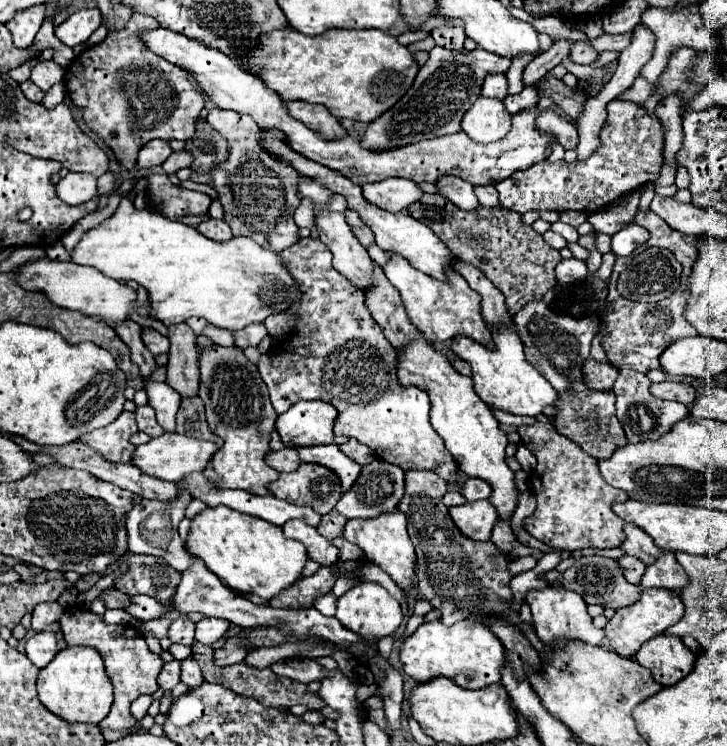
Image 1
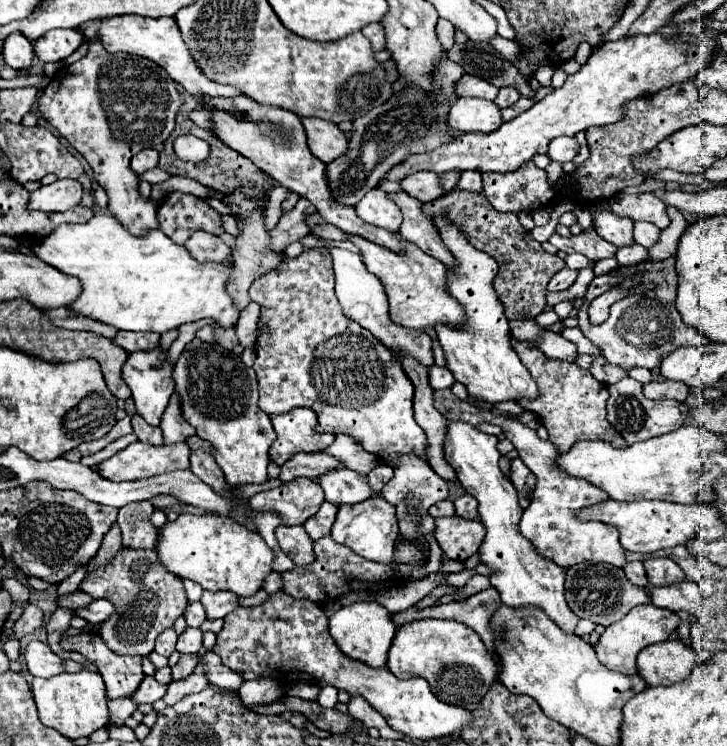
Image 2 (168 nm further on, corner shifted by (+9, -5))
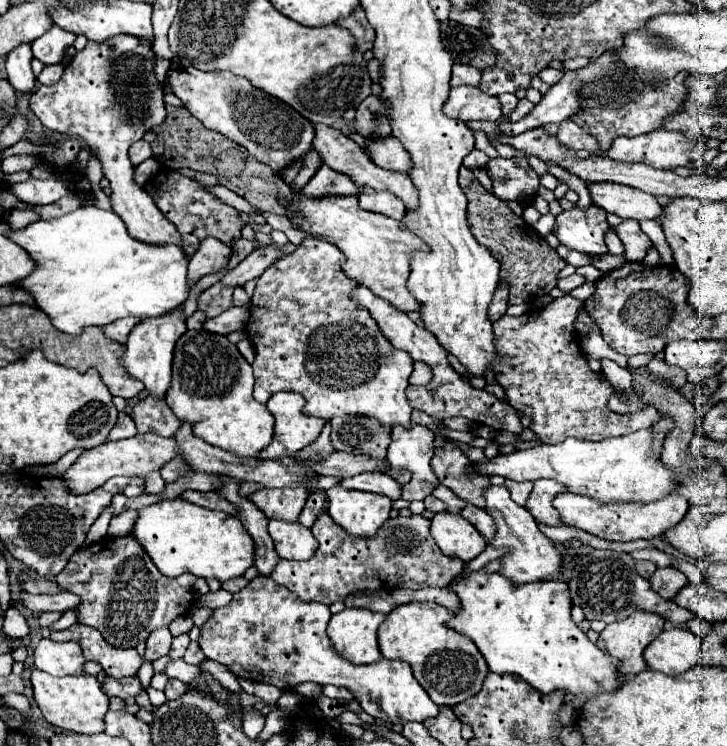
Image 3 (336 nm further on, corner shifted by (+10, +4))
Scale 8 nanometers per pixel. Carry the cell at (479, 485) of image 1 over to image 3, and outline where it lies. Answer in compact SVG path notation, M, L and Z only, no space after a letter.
M466 504L466 508L460 512L460 516L466 518L468 522L472 522L486 540L492 538L492 516L484 508L478 508L474 504Z

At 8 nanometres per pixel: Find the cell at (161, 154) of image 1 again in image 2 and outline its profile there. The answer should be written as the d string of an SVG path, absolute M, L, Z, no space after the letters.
M143 149L143 151L139 151L137 155L133 155L133 159L131 159L131 169L133 169L137 175L141 175L141 173L157 167L157 163L159 163L159 153L157 153L155 149Z

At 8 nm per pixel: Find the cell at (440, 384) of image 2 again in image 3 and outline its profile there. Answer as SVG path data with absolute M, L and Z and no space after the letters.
M414 362L414 372L410 376L410 384L428 384L432 380L432 368L424 362Z

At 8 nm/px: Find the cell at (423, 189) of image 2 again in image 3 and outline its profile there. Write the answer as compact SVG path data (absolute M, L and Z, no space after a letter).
M394 136L384 138L384 142L368 142L368 150L372 152L374 162L384 170L408 174L414 168L410 154Z

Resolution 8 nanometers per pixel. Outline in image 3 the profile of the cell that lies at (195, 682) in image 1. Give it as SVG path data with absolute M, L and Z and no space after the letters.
M190 642L190 646L186 648L186 654L184 654L182 660L184 660L186 664L200 664L200 662L206 660L206 656L204 656L202 648L198 646L198 642Z

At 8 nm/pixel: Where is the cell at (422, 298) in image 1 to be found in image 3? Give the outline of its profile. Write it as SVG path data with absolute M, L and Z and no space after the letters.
M298 192L296 202L292 202L292 210L304 216L304 222L294 222L294 226L304 228L308 234L320 236L332 244L336 244L344 256L344 272L368 286L374 294L390 302L400 312L420 310L420 302L408 292L406 280L410 276L410 262L416 250L426 252L428 246L408 228L402 228L402 222L392 220L390 216L366 212L358 206L358 198L308 198Z

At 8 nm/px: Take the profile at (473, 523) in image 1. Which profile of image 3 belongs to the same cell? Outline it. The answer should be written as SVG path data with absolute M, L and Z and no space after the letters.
M442 512L432 518L432 538L446 556L470 562L486 548L486 538L460 514Z

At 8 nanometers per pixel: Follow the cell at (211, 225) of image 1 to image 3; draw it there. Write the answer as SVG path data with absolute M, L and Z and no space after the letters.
M204 238L198 246L198 250L190 256L190 266L188 266L188 278L192 278L194 282L210 272L216 272L220 268L226 266L228 258L230 258L228 246L218 240L218 238Z

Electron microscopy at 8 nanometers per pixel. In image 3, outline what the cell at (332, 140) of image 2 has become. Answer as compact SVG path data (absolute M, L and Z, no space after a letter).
M314 124L314 130L316 130L314 150L320 154L322 162L328 164L328 166L332 166L334 170L344 170L344 174L348 174L350 178L354 178L354 182L360 186L360 192L372 194L372 192L386 190L386 192L396 194L406 204L408 210L416 210L418 208L418 190L414 188L414 184L412 184L412 180L410 180L408 174L388 172L388 170L382 170L380 166L372 164L370 158L364 154L364 150L354 140L350 140L346 134L342 134L340 130L336 130L332 126Z

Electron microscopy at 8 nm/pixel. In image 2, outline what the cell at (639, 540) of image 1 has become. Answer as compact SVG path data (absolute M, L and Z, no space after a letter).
M669 557L647 559L647 561L643 561L643 565L645 565L645 571L647 571L649 583L653 587L665 587L665 585L685 581L685 575L683 575L681 567L675 561L671 561Z

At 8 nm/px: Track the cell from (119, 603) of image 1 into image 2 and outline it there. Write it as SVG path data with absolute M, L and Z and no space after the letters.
M73 591L73 593L69 593L69 595L59 597L59 599L57 599L57 605L59 605L59 607L67 607L67 609L79 609L79 607L89 605L91 601L93 601L93 599L89 599L87 593L83 593L83 591Z

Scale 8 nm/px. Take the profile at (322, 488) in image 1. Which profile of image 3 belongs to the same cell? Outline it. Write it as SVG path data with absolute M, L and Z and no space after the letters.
M304 486L294 488L260 488L258 492L250 494L248 498L270 518L270 520L284 520L284 522L296 522L306 500L310 496L310 490Z

